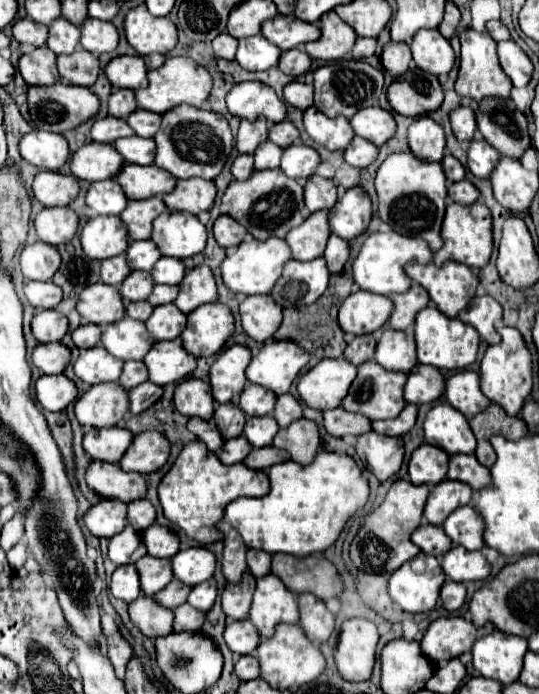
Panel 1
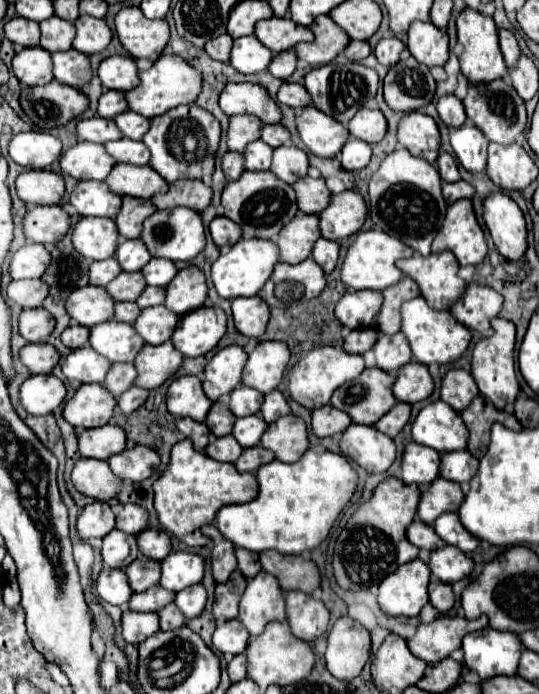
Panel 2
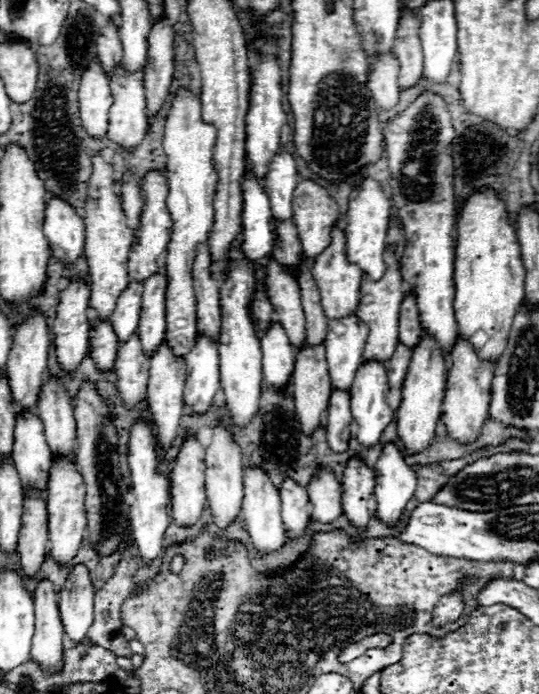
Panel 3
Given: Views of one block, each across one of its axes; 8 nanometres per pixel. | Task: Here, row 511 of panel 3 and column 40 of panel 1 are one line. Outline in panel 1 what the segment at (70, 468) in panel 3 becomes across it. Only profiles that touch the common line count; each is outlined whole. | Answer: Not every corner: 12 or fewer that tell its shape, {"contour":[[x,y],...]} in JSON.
{"contour":[[46,46],[24,54],[18,70],[26,84],[50,86],[56,56]]}

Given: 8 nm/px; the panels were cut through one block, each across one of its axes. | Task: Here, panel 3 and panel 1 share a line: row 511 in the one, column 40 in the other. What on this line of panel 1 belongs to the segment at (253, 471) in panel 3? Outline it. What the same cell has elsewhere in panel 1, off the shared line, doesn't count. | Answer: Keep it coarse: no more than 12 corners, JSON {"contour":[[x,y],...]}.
{"contour":[[36,242],[22,250],[26,280],[50,280],[60,266],[54,246]]}

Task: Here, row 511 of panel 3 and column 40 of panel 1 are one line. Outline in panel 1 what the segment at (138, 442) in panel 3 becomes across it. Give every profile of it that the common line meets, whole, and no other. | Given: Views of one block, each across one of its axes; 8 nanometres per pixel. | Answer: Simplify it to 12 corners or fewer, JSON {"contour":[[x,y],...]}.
{"contour":[[34,129],[20,140],[26,162],[58,170],[68,160],[62,134]]}

